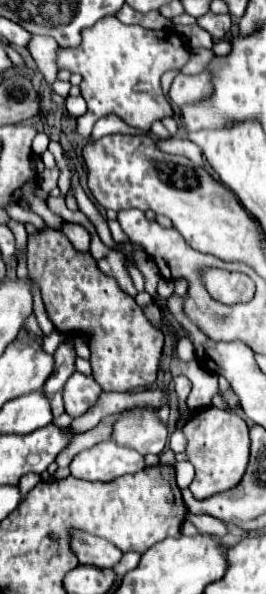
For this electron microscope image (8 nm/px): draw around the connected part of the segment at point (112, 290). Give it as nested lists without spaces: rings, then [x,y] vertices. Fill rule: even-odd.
[[[42,230],[34,236],[28,236],[28,272],[32,278],[38,278],[42,290],[42,300],[46,314],[60,332],[90,332],[90,364],[94,380],[106,392],[130,392],[138,386],[150,386],[158,378],[164,334],[160,328],[152,326],[140,306],[126,292],[118,288],[114,278],[104,276],[90,254],[80,254],[72,248],[68,238],[60,230]]]

